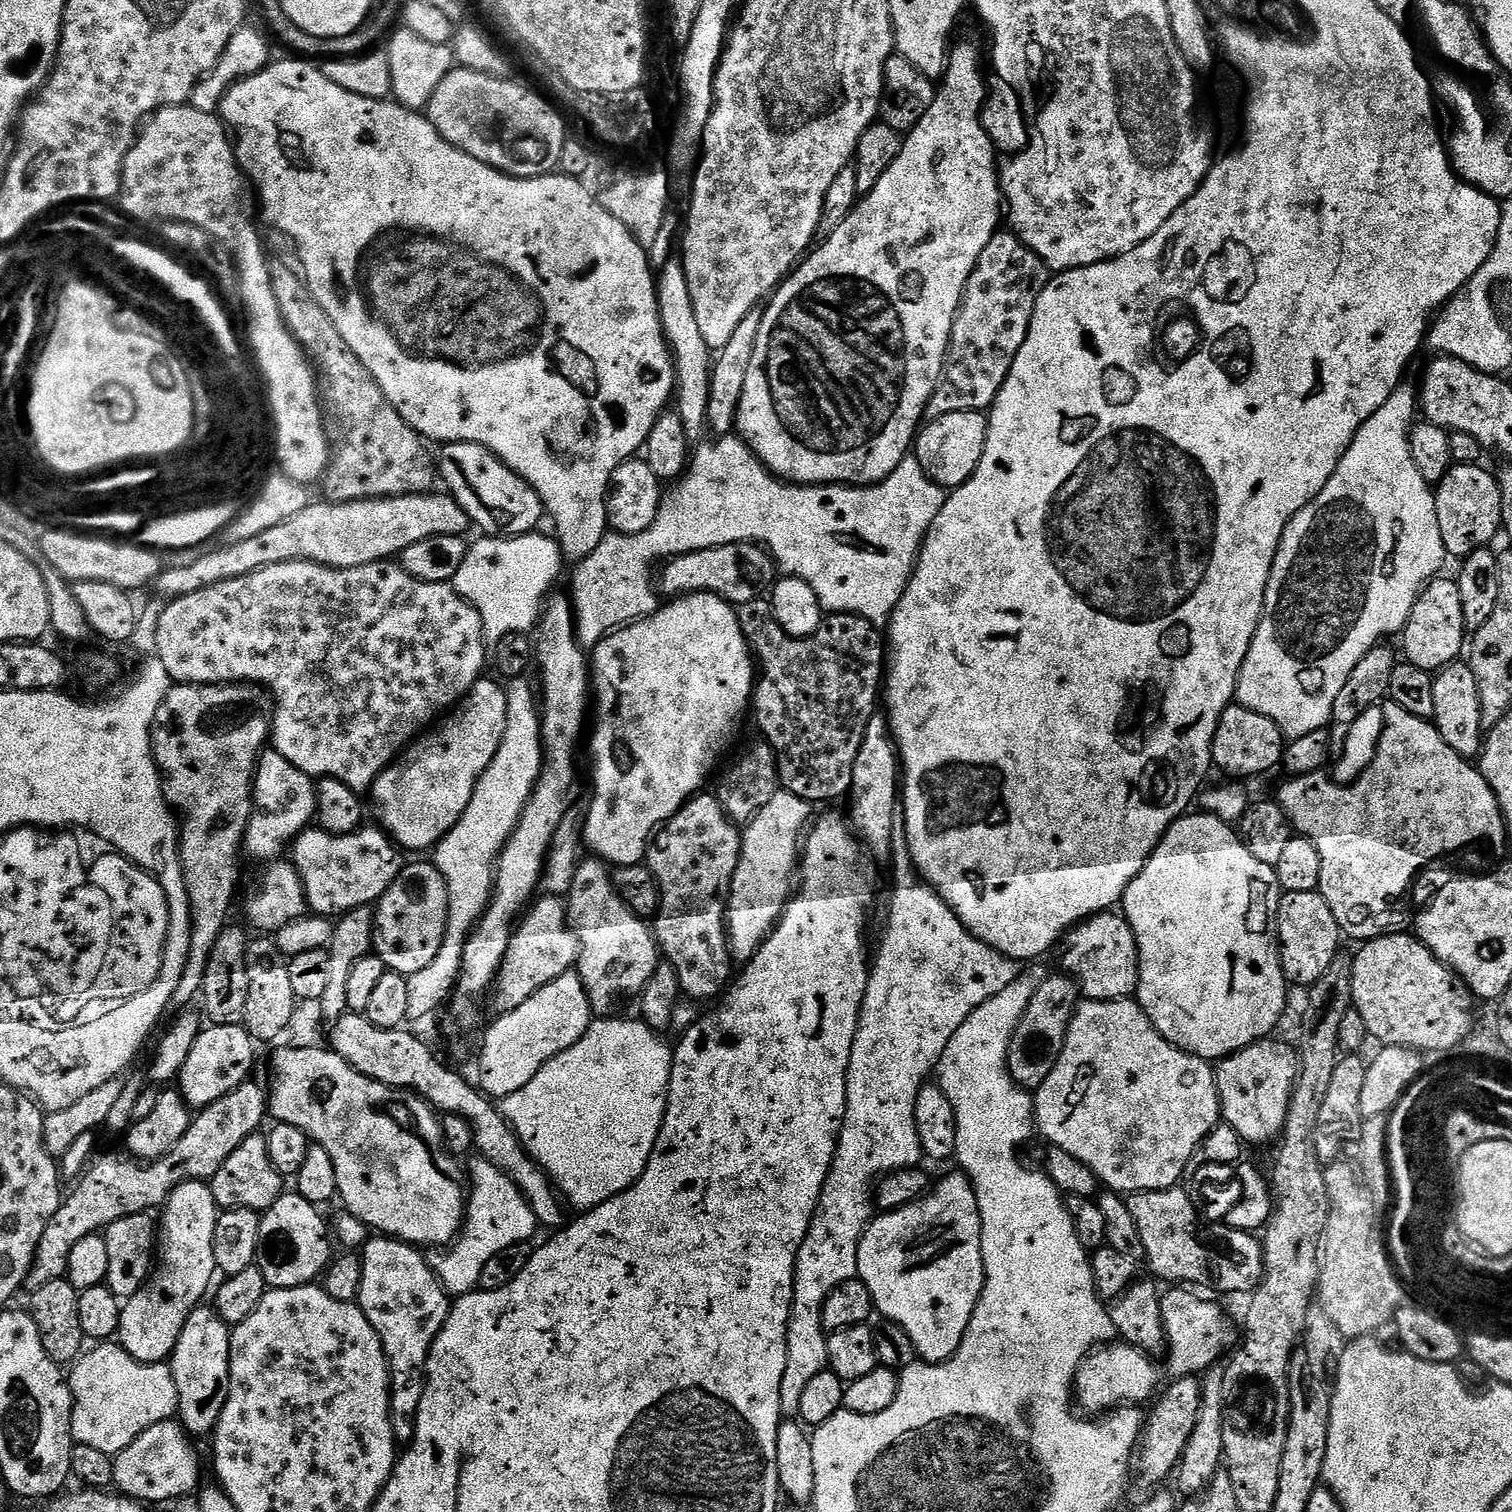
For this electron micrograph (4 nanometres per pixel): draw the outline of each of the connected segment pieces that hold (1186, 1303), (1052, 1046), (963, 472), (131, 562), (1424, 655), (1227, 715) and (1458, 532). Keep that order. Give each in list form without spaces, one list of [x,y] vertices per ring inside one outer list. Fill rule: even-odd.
[[[1172,1286],[1169,1292],[1165,1291],[1160,1297],[1162,1316],[1164,1318],[1164,1334],[1166,1337],[1166,1357],[1168,1356],[1168,1368],[1173,1372],[1173,1377],[1197,1376],[1207,1373],[1213,1367],[1212,1364],[1223,1352],[1231,1353],[1238,1344],[1238,1328],[1232,1325],[1232,1320],[1212,1300],[1203,1300],[1200,1296],[1188,1292],[1187,1287]]]
[[[1067,974],[1059,975],[1049,975],[1042,986],[1038,986],[1038,994],[1030,998],[1008,1047],[1008,1072],[1012,1081],[1025,1090],[1038,1089],[1042,1082],[1046,1082],[1046,1078],[1050,1078],[1050,1070],[1054,1070],[1064,1049],[1064,1039],[1072,1016],[1082,1000],[1079,984]]]
[[[955,412],[946,414],[937,420],[929,419],[921,427],[914,441],[914,455],[917,462],[926,470],[926,474],[945,490],[955,490],[964,485],[978,470],[982,462],[982,454],[988,441],[988,416],[982,412]]]
[[[47,536],[42,546],[42,554],[50,558],[54,570],[70,582],[110,582],[110,586],[123,588],[135,593],[135,588],[144,588],[159,578],[162,571],[161,553],[134,546],[130,542],[115,545],[96,543],[91,540],[75,540],[75,537]]]
[[[1433,579],[1421,592],[1420,597],[1414,602],[1414,610],[1402,633],[1403,659],[1409,664],[1418,666],[1418,670],[1426,670],[1433,674],[1439,672],[1441,668],[1449,668],[1452,664],[1457,663],[1461,659],[1460,651],[1463,648],[1465,651],[1466,648],[1466,629],[1460,586],[1455,579],[1444,579]]]
[[[1233,702],[1222,714],[1218,730],[1214,730],[1212,762],[1217,769],[1221,768],[1228,778],[1260,776],[1283,761],[1285,747],[1286,738],[1282,730],[1274,721],[1266,718],[1266,714],[1258,714],[1254,710],[1242,707],[1239,702]]]
[[[1453,463],[1452,469],[1435,485],[1434,495],[1438,526],[1449,557],[1467,558],[1471,552],[1493,543],[1491,540],[1496,532],[1498,536],[1504,522],[1500,482],[1493,473],[1491,476],[1480,464]]]

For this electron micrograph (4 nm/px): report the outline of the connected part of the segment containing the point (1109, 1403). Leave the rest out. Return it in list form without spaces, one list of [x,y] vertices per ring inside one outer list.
[[[1123,1342],[1097,1347],[1076,1371],[1075,1403],[1079,1407],[1081,1404],[1085,1413],[1104,1414],[1121,1406],[1140,1406],[1143,1400],[1151,1401],[1160,1384],[1160,1372],[1152,1365],[1152,1360],[1149,1353]]]

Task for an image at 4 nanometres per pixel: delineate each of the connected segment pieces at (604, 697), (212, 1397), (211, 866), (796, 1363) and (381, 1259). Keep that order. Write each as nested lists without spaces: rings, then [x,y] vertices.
[[[690,592],[686,596],[669,599],[653,616],[646,616],[634,624],[616,629],[611,636],[605,636],[591,649],[590,692],[594,697],[594,723],[590,728],[590,736],[592,732],[592,784],[596,787],[596,793],[592,796],[592,805],[589,803],[586,808],[582,840],[587,851],[588,848],[592,851],[589,853],[593,857],[612,866],[641,863],[647,857],[648,846],[657,831],[703,789],[700,787],[715,770],[720,755],[731,746],[732,739],[736,736],[736,723],[743,718],[747,708],[749,711],[758,687],[758,664],[754,659],[754,648],[748,643],[745,625],[740,625],[736,612],[733,605],[713,592]]]
[[[201,1306],[186,1318],[186,1326],[170,1357],[170,1367],[176,1387],[178,1420],[189,1437],[211,1437],[222,1418],[230,1386],[231,1341],[229,1325],[216,1313],[215,1307]]]
[[[176,684],[162,702],[158,714],[152,723],[152,754],[156,758],[156,766],[160,770],[160,785],[164,788],[164,797],[169,808],[178,813],[182,823],[178,828],[178,843],[180,846],[180,865],[182,878],[186,882],[186,894],[190,906],[192,929],[190,930],[190,954],[186,958],[186,970],[182,974],[182,982],[178,982],[178,990],[174,990],[171,1007],[184,1010],[189,1007],[192,999],[201,995],[206,978],[206,966],[210,962],[210,954],[214,950],[214,942],[218,942],[218,934],[229,927],[228,915],[232,912],[232,899],[236,896],[236,883],[240,880],[240,856],[244,846],[244,835],[248,833],[248,819],[254,811],[254,785],[256,783],[256,765],[260,753],[265,751],[272,734],[272,709],[274,701],[266,688],[258,684]]]
[[[896,815],[894,818],[894,834],[892,835],[892,855],[890,863],[893,864],[896,874],[892,878],[892,901],[888,904],[888,929],[884,932],[884,937],[880,940],[880,949],[875,949],[874,959],[870,964],[868,973],[868,985],[866,986],[866,994],[864,1001],[860,1007],[860,1017],[858,1018],[858,1026],[854,1034],[854,1046],[850,1054],[850,1066],[848,1067],[848,1081],[846,1082],[846,1114],[842,1122],[842,1130],[840,1131],[840,1141],[836,1143],[836,1153],[832,1159],[832,1165],[828,1171],[826,1182],[822,1186],[822,1194],[818,1198],[818,1206],[814,1210],[814,1218],[810,1222],[810,1230],[806,1234],[806,1238],[802,1242],[802,1246],[796,1255],[796,1285],[792,1291],[792,1313],[788,1319],[788,1353],[786,1354],[786,1374],[782,1374],[782,1386],[780,1387],[780,1411],[785,1417],[796,1418],[800,1415],[800,1403],[802,1402],[802,1394],[806,1391],[806,1386],[814,1378],[814,1374],[825,1371],[828,1368],[828,1338],[829,1333],[825,1332],[822,1326],[822,1306],[826,1302],[826,1298],[838,1286],[842,1286],[842,1282],[847,1280],[857,1279],[856,1267],[858,1266],[858,1246],[861,1238],[864,1237],[864,1231],[868,1229],[868,1225],[874,1216],[874,1200],[873,1192],[878,1181],[889,1172],[897,1172],[903,1168],[915,1168],[921,1163],[922,1153],[920,1151],[920,1135],[916,1129],[914,1122],[914,1102],[918,1098],[921,1088],[924,1087],[926,1081],[935,1073],[936,1066],[942,1058],[942,1050],[946,1050],[946,1046],[950,1046],[950,1038],[954,1038],[954,1034],[958,1034],[958,1026],[962,1026],[962,1022],[966,1022],[966,1018],[970,1018],[970,1014],[974,1014],[974,1010],[978,1010],[978,1006],[982,1006],[982,1002],[986,1002],[990,998],[994,998],[994,994],[1002,994],[1002,990],[1006,990],[1006,986],[1010,986],[1010,982],[1014,982],[1014,978],[1020,975],[1022,968],[1017,961],[1012,960],[1006,954],[1002,954],[998,950],[994,950],[990,946],[986,946],[986,942],[982,942],[973,932],[968,932],[964,928],[964,923],[956,917],[956,912],[950,906],[946,906],[946,902],[941,898],[933,888],[929,888],[924,883],[921,875],[916,870],[916,863],[912,861],[910,852],[910,842],[906,832],[906,822],[903,815]]]
[[[372,1238],[363,1245],[360,1261],[362,1262],[362,1290],[358,1301],[362,1314],[370,1318],[370,1326],[378,1334],[388,1359],[388,1369],[392,1379],[392,1411],[397,1417],[415,1417],[424,1393],[424,1377],[428,1355],[433,1342],[444,1329],[450,1307],[449,1293],[436,1276],[436,1268],[424,1261],[425,1253],[419,1247],[405,1244],[402,1240],[391,1238]]]

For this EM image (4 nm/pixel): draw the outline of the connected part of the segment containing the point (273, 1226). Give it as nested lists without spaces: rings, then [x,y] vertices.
[[[288,1190],[262,1213],[255,1267],[262,1270],[262,1278],[269,1289],[301,1288],[303,1284],[313,1283],[327,1269],[334,1256],[333,1241],[329,1221],[327,1224],[320,1212],[317,1205],[306,1202],[299,1192]]]

